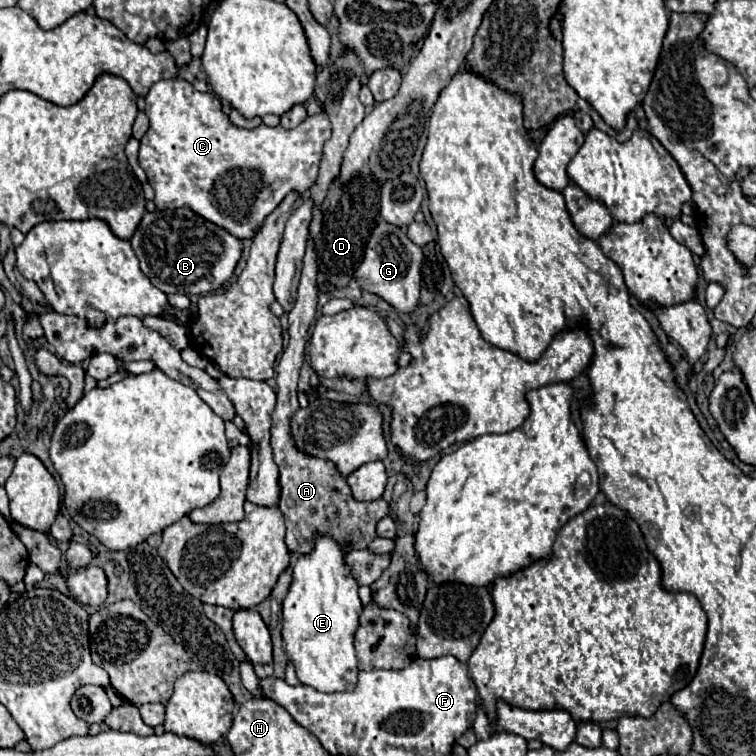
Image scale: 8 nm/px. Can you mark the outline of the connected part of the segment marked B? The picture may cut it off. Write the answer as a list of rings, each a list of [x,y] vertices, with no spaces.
[[[190,208],[146,212],[130,244],[140,260],[142,272],[166,294],[202,296],[216,292],[230,280],[242,256],[242,240],[194,214]]]

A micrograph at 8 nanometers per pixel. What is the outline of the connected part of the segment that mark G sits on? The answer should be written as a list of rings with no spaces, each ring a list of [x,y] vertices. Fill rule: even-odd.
[[[378,222],[372,230],[364,258],[354,270],[354,278],[362,290],[378,294],[388,304],[392,304],[398,312],[414,312],[420,300],[420,264],[422,264],[422,248],[416,246],[404,228],[398,228],[388,222]]]

